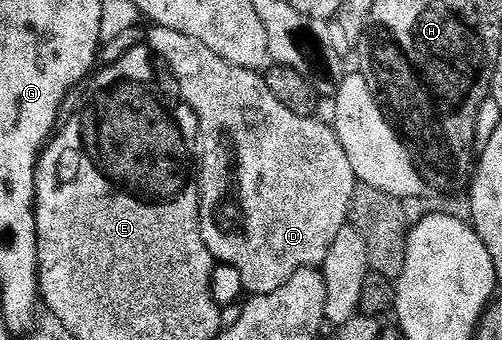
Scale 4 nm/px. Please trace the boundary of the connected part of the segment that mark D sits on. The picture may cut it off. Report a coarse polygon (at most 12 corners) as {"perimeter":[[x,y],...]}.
{"perimeter":[[179,31],[201,234],[245,293],[324,266],[359,188],[336,128]]}

